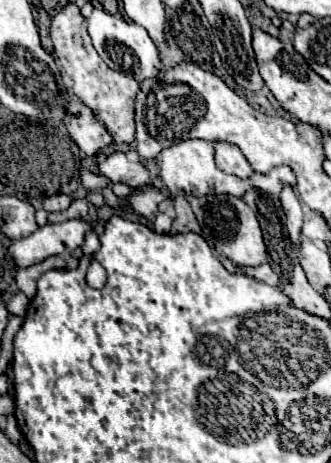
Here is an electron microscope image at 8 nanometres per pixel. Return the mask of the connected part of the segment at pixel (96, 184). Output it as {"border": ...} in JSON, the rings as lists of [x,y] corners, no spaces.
{"border":[[[88,170],[82,172],[82,186],[92,192],[92,190],[102,190],[104,186],[108,186],[108,180],[102,174],[92,174]]]}

